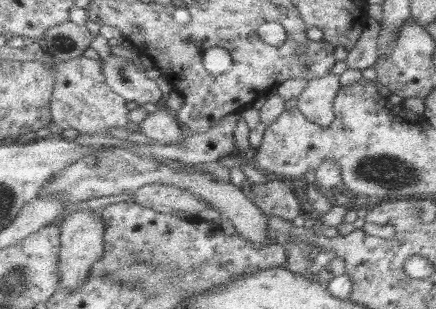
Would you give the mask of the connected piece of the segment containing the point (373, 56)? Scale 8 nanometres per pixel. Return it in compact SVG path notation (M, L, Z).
M371 17L367 20L367 26L361 33L357 44L347 52L346 64L357 70L365 70L374 62L380 60L378 38L382 31L382 24Z

